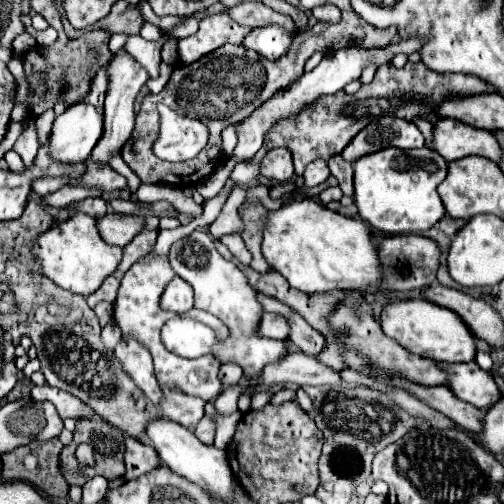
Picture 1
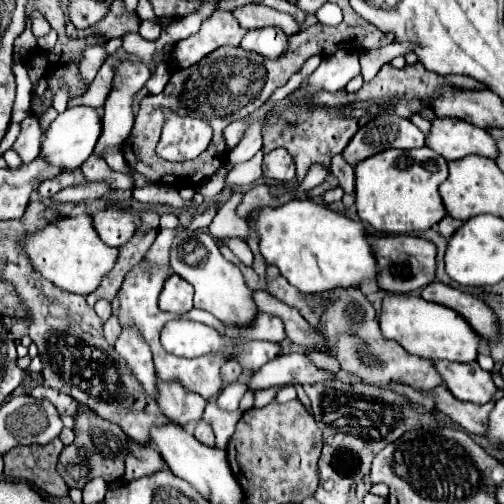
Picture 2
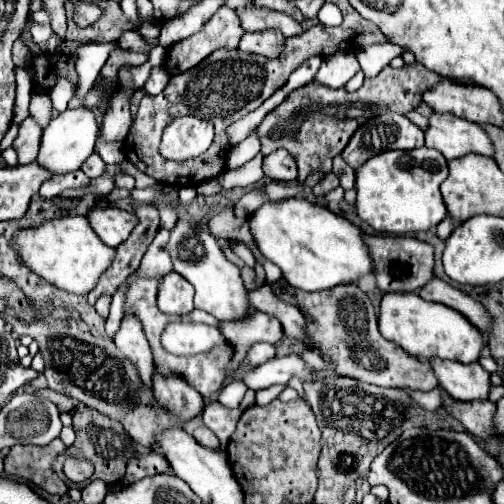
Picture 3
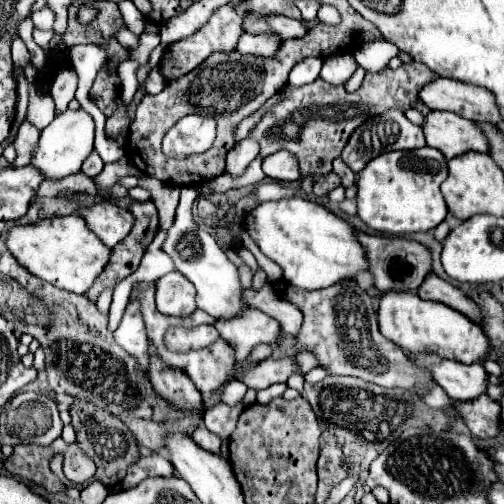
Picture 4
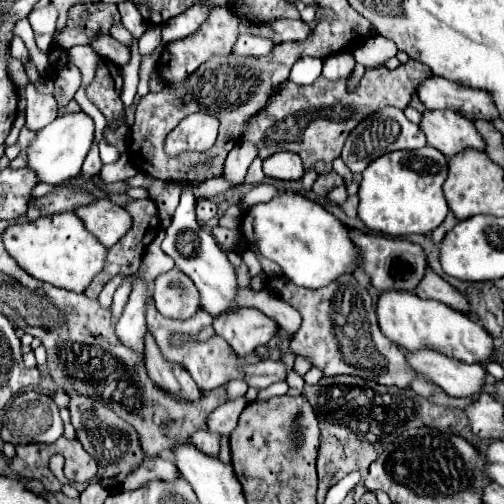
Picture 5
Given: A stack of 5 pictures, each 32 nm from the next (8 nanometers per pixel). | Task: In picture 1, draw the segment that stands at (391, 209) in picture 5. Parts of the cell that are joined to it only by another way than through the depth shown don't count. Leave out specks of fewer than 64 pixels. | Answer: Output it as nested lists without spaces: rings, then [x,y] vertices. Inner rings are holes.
[[[426,146],[418,150],[384,148],[360,158],[354,164],[354,202],[360,218],[386,234],[410,234],[432,228],[446,214],[436,190],[448,174],[446,168],[446,160]]]

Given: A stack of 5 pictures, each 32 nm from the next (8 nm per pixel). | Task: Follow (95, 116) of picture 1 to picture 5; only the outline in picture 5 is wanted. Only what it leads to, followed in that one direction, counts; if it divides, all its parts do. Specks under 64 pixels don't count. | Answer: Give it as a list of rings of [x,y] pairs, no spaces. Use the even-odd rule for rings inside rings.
[[[76,112],[76,114],[58,116],[46,128],[36,132],[36,138],[32,140],[32,144],[26,150],[26,156],[28,156],[26,166],[38,176],[38,182],[58,186],[80,174],[84,158],[92,146],[92,138],[94,138],[94,122],[88,114]]]

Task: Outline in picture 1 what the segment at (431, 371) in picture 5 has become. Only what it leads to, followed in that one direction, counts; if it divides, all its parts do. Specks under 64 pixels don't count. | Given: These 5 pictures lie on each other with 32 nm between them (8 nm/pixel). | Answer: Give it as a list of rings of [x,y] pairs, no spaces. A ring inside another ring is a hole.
[[[476,362],[466,364],[438,364],[446,376],[448,376],[448,388],[464,402],[470,402],[478,408],[496,404],[500,400],[500,390],[490,376],[490,372],[484,372],[478,368]]]

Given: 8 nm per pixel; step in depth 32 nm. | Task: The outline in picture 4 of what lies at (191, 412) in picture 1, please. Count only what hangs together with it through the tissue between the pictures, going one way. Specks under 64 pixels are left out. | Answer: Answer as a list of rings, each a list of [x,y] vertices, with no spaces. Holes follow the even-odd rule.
[[[148,340],[148,352],[150,352],[150,364],[148,364],[148,378],[156,392],[170,400],[172,404],[192,410],[202,402],[202,396],[198,388],[188,380],[186,372],[180,372],[180,368],[168,368],[162,364],[160,356],[156,356],[156,348],[152,348],[152,342]]]

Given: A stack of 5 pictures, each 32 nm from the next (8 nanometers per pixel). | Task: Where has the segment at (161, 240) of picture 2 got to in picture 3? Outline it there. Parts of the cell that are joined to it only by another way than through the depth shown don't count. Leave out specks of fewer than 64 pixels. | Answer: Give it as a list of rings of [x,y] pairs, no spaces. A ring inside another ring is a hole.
[[[158,230],[154,242],[148,246],[148,252],[142,258],[142,264],[136,272],[140,272],[142,276],[166,276],[168,272],[172,272],[172,260],[168,256],[168,252],[164,250],[166,242],[168,242],[168,230]]]

